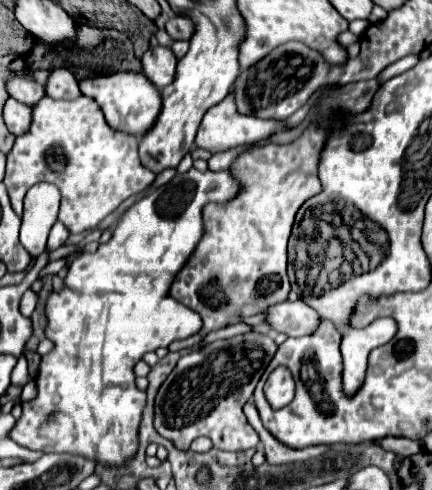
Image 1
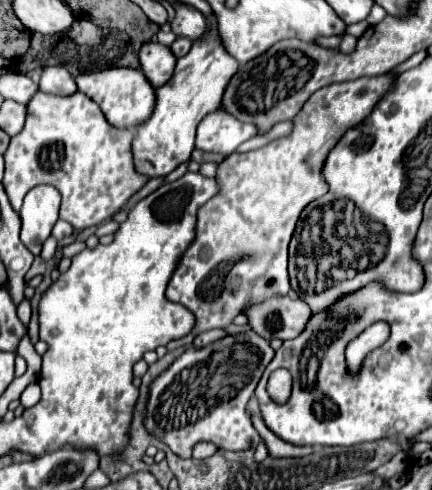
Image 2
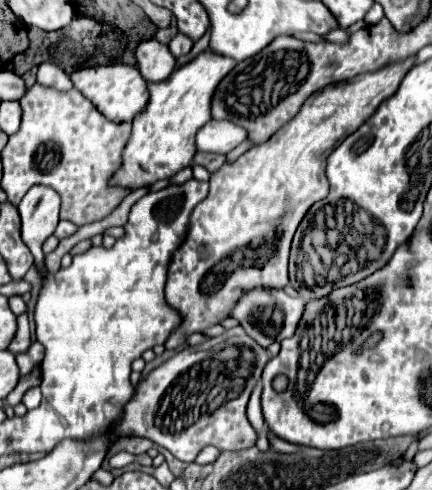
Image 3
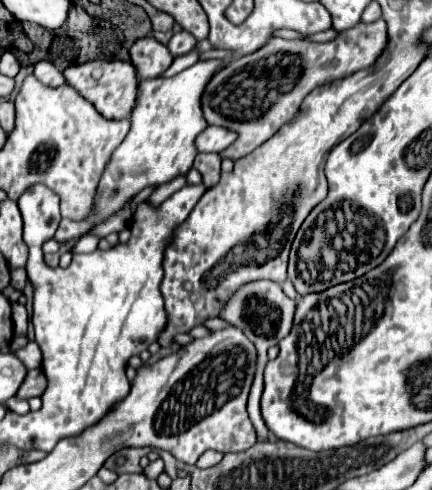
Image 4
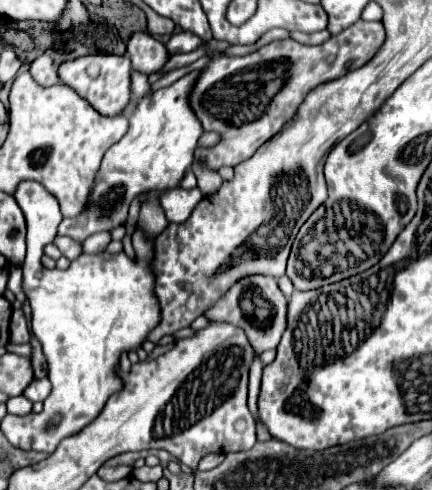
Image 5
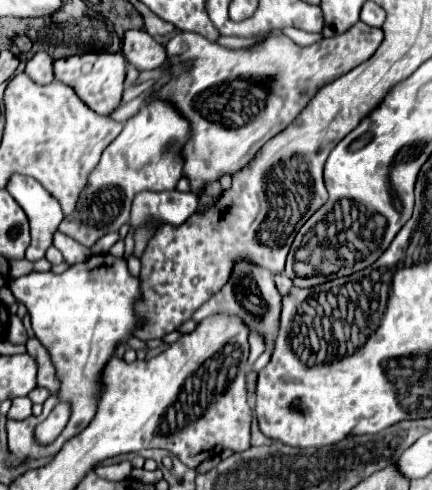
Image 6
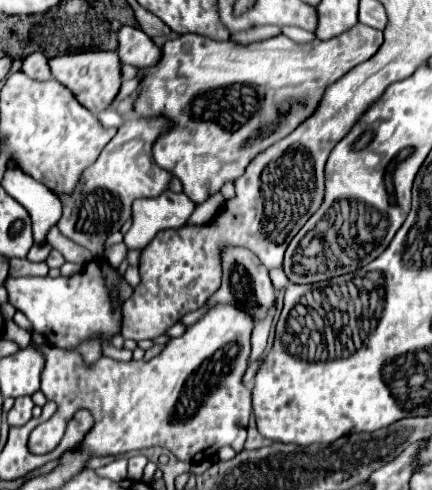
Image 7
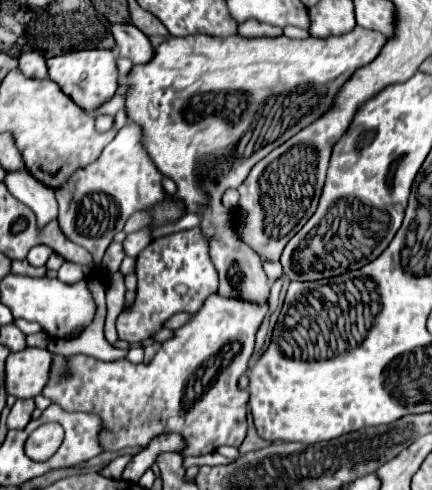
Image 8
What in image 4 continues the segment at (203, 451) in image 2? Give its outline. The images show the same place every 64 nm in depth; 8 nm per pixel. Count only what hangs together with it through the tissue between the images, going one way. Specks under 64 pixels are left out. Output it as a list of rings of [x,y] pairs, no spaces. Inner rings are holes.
[[[206,450],[200,458],[198,458],[198,462],[196,462],[196,466],[198,468],[210,468],[210,466],[214,466],[214,464],[218,464],[220,460],[222,460],[222,452],[216,452],[216,450]]]

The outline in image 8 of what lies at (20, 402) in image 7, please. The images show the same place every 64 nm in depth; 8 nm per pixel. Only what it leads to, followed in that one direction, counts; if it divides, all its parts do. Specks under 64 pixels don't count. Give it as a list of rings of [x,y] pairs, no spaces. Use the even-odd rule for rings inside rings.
[[[30,398],[28,400],[16,400],[16,404],[12,406],[12,410],[8,414],[8,420],[6,420],[8,428],[10,430],[12,428],[16,428],[16,430],[24,428],[32,418],[32,410],[34,410],[34,400],[30,400]]]

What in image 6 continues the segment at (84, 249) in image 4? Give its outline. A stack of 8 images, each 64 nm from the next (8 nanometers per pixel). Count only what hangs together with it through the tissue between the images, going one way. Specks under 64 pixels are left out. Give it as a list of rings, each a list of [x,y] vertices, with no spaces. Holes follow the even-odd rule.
[[[111,232],[101,237],[91,251],[93,254],[107,254],[110,248],[120,239],[118,232]]]

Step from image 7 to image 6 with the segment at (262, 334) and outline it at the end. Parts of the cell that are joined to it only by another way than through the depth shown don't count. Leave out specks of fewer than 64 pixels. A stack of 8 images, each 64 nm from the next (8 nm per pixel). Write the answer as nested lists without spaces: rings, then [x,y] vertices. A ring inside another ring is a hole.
[[[250,332],[248,341],[250,345],[248,363],[252,365],[265,351],[265,344],[263,338],[256,332]]]

